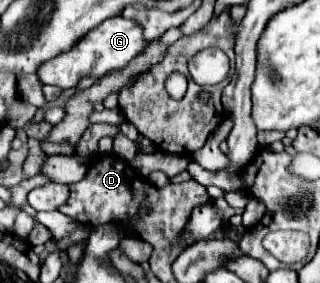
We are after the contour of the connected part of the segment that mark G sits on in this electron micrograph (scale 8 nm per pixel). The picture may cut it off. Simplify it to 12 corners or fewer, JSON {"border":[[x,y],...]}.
{"border":[[123,16],[89,30],[37,70],[43,84],[75,88],[129,64],[141,26]]}

